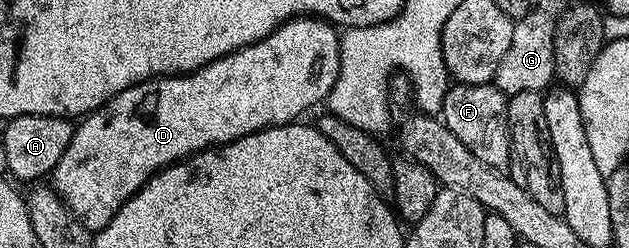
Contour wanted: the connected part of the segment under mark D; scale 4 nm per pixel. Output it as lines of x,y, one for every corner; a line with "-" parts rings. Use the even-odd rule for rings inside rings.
315,16
292,18
288,22
283,22
274,32
267,34
261,42
243,46
241,50
236,50
233,54
215,58
210,64
186,74
169,74
162,78
147,78
145,82
139,82
122,92
118,92
118,96
114,96
106,104
102,104
98,109
93,110
91,114
81,117
78,125
73,129
70,148
66,148
62,160
58,160
58,164
52,169
50,185
59,194
60,199
67,202
73,214
89,230
95,232
106,228
106,224
110,224
110,220
118,212
118,208
122,208
122,204
126,204
126,200
130,200
130,196
139,192
152,179
153,174
165,170
167,166
172,166
175,162
182,162
200,150
209,150
212,146
224,146
242,136
250,136
254,132
265,130
268,126
286,126
289,122
297,121
301,116
304,116
300,114
306,113
319,98
320,101
327,99
328,93
332,91
334,86
334,80
338,80
339,67
340,34
337,27
333,23
325,22
323,18

